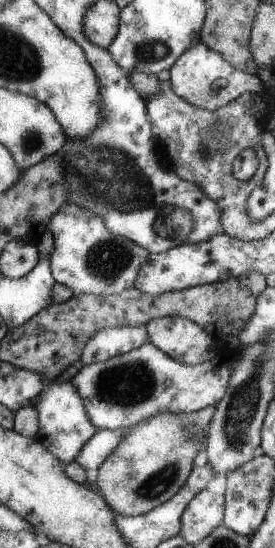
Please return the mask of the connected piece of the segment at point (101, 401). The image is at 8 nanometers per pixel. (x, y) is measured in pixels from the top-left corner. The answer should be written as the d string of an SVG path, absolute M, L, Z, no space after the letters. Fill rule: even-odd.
M148 341L107 361L84 365L70 382L98 431L103 428L131 429L160 413L193 413L205 406L218 404L225 395L235 356L244 347L220 348L212 360L187 365L174 360Z

